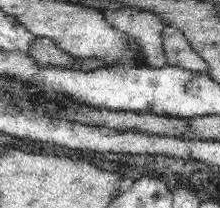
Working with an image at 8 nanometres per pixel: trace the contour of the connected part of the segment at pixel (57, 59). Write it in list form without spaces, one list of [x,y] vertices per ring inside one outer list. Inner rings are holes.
[[[34,37],[27,52],[34,57],[34,61],[39,61],[40,65],[59,65],[87,70],[99,69],[104,65],[104,59],[100,57],[83,57],[83,59],[75,57],[57,47],[57,44],[47,37]]]

